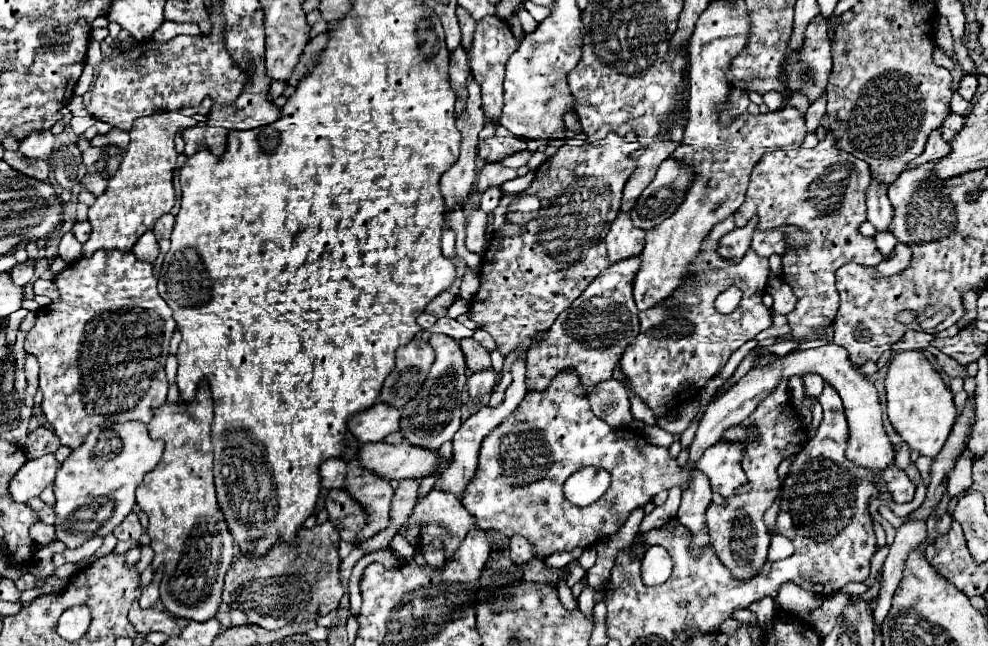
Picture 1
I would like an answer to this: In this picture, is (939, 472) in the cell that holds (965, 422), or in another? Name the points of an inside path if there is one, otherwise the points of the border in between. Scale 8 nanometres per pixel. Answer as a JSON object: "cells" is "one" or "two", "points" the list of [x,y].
{"cells":"one","points":[[951,448]]}

